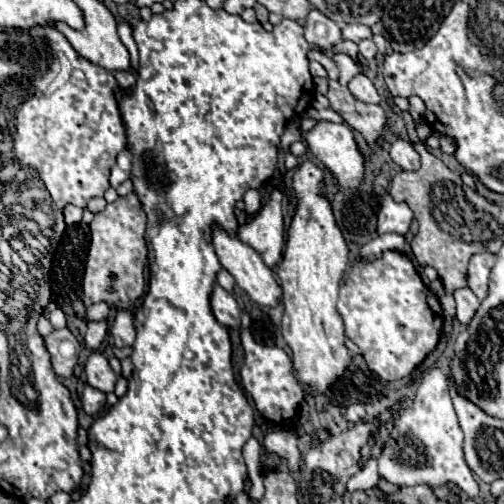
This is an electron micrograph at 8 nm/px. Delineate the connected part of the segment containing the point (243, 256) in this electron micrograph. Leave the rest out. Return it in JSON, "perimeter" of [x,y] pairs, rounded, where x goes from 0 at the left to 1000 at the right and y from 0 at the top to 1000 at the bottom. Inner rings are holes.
{"perimeter":[[[429,446],[421,454],[421,482],[425,482],[429,506],[437,514],[437,526],[468,554],[472,569],[484,573],[496,585],[500,597],[508,597],[512,605],[528,605],[528,609],[544,609],[556,597],[560,573],[552,569],[552,562],[548,562],[548,554],[540,546],[540,534],[528,530],[528,522],[520,518],[520,510],[516,510],[516,502],[508,494],[500,494],[488,482],[480,482],[468,466],[456,466],[437,446]]]}

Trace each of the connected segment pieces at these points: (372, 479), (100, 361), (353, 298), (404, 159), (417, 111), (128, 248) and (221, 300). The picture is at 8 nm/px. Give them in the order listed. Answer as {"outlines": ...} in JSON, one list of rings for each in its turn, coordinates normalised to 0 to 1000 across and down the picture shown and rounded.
{"outlines":[[[[730,911],[726,927],[718,935],[710,935],[694,954],[690,954],[690,974],[702,976],[706,970],[734,970],[750,958],[754,950],[754,938],[750,938],[750,923],[746,923],[746,911]]],[[[183,696],[175,704],[175,716],[171,716],[171,752],[175,752],[175,764],[198,772],[202,780],[218,780],[226,776],[226,760],[230,760],[230,744],[222,736],[222,728],[214,724],[214,712],[194,700],[194,696]]],[[[766,502],[766,510],[726,518],[726,526],[702,518],[683,565],[675,569],[671,621],[683,637],[687,669],[714,688],[726,724],[766,756],[813,744],[841,708],[861,696],[873,673],[873,601],[837,562],[806,502]]],[[[790,276],[778,292],[774,292],[774,312],[786,327],[794,327],[802,339],[821,339],[833,327],[833,312],[829,300],[821,296],[821,288],[813,280],[798,280]]],[[[813,192],[810,200],[813,200],[813,216],[810,216],[810,220],[813,220],[813,228],[821,232],[821,240],[825,240],[825,244],[837,244],[841,216],[845,216],[845,212],[841,212],[841,200],[837,200],[833,192]]],[[[270,383],[234,391],[226,403],[214,403],[206,419],[190,423],[183,442],[183,482],[167,542],[167,605],[179,609],[194,597],[214,597],[218,605],[254,609],[286,585],[286,522],[294,510],[294,486],[286,474],[290,462],[290,423]]],[[[425,565],[421,589],[417,589],[417,609],[429,629],[429,637],[444,649],[476,649],[476,613],[460,581],[440,573],[437,565]]]]}

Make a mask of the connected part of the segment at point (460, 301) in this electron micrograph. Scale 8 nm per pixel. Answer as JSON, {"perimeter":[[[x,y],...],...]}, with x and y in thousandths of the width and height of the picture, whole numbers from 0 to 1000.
{"perimeter":[[[925,569],[925,573],[909,573],[901,581],[901,593],[905,593],[905,633],[917,641],[917,645],[929,645],[933,633],[940,629],[952,597],[948,589]]]}

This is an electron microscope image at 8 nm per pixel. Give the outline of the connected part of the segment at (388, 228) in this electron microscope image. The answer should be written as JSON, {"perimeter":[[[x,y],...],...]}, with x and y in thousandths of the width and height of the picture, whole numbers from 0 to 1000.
{"perimeter":[[[774,391],[762,395],[750,423],[750,458],[746,462],[798,462],[806,466],[817,442],[817,419],[806,403],[782,403]]]}

